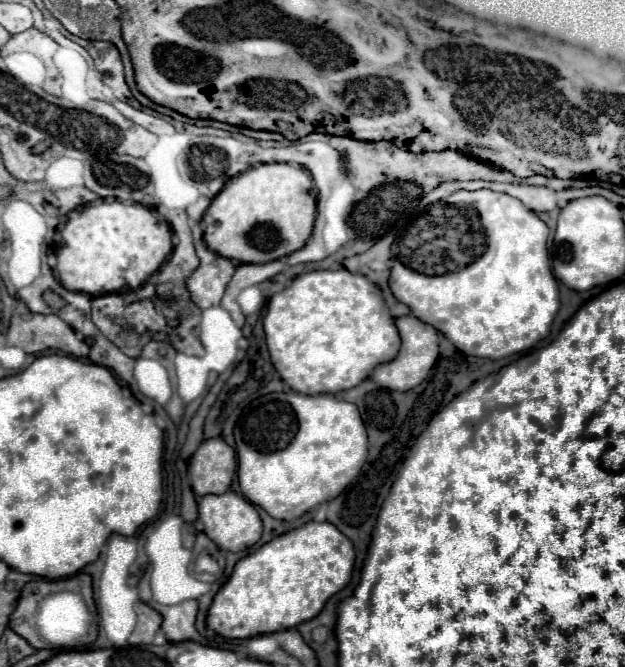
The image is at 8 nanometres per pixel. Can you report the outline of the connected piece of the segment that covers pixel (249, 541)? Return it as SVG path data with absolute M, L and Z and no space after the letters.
M228 490L224 494L208 494L200 498L198 504L198 518L204 524L204 534L216 542L222 550L230 550L230 552L242 552L248 550L250 546L254 546L260 536L262 536L262 520L256 512L256 508L242 498L240 494Z

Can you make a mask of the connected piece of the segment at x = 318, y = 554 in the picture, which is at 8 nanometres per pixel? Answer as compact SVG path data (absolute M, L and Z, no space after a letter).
M306 522L244 556L230 580L214 596L206 626L224 638L250 638L294 628L320 614L326 600L342 590L352 574L352 542L330 522Z

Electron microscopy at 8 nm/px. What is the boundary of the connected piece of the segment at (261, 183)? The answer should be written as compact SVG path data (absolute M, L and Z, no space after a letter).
M256 164L244 174L230 178L226 186L216 194L208 210L204 212L204 242L206 246L230 260L236 262L272 262L282 256L288 256L304 246L312 234L316 218L316 186L308 170L296 164Z

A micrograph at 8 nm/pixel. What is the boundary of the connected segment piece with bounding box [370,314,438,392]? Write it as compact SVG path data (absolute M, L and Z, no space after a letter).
M412 314L396 318L396 326L398 326L398 332L402 338L400 354L392 362L384 362L384 366L376 366L376 370L372 370L372 374L370 374L370 380L374 380L378 386L388 388L388 390L408 392L414 386L418 386L428 376L428 372L432 370L432 366L438 358L438 332L434 326L420 322Z

